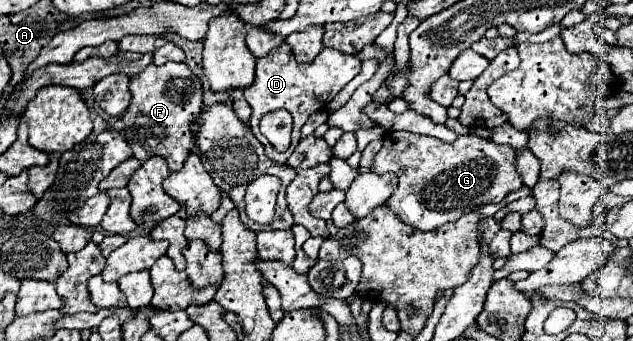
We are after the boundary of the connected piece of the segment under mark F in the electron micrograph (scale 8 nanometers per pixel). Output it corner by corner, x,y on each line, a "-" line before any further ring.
166,62
164,66
148,64
142,72
130,78
132,102
122,116
124,138
130,144
134,158
148,160
150,156
162,156
170,170
182,170
192,144
194,122
202,112
202,82
186,64

